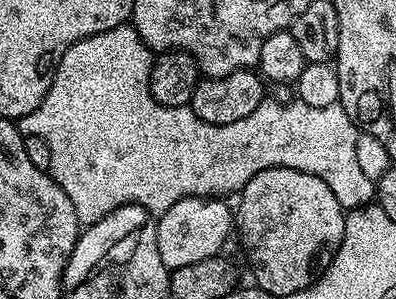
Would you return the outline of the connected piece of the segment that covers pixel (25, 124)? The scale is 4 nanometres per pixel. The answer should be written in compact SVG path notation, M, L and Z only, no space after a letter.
M130 23L118 25L109 31L101 31L97 35L89 35L85 39L73 43L73 47L69 47L69 51L65 51L65 55L59 60L59 66L53 75L53 83L49 87L45 99L41 99L39 106L29 115L18 118L17 124L20 133L32 137L40 137L45 139L45 143L49 143L49 155L51 156L50 175L59 184L61 191L65 191L65 195L69 195L69 203L73 203L73 211L77 211L77 219L80 226L86 227L97 223L105 215L109 215L122 205L140 205L148 213L158 215L169 211L169 207L173 207L173 203L177 203L186 197L222 198L224 195L227 195L223 193L235 195L238 194L242 185L249 183L249 179L253 179L253 175L257 175L266 169L296 169L297 171L305 171L309 175L317 175L329 187L329 191L333 191L333 195L337 195L337 199L344 211L359 209L362 205L372 204L376 200L376 182L370 181L361 172L361 166L357 163L359 129L353 133L351 133L351 129L307 129L307 121L315 121L315 113L319 113L319 107L309 107L304 101L298 99L292 99L288 105L282 105L279 101L265 99L257 107L257 111L253 111L253 115L245 115L245 119L241 119L239 123L225 123L224 125L205 123L201 119L197 119L197 115L193 115L193 111L186 105L165 107L151 98L150 93L147 91L147 78L151 75L152 60L152 50L148 49L145 42L141 39L141 35L137 35L135 26Z

